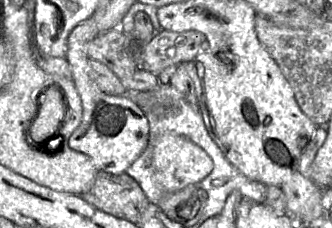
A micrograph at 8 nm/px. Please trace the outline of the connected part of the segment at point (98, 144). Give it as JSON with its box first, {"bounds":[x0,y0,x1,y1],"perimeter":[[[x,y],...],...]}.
{"bounds":[66,17,149,175],"perimeter":[[[91,17],[76,26],[68,38],[68,51],[66,60],[71,71],[72,80],[81,97],[83,116],[79,127],[72,133],[68,140],[68,146],[77,152],[87,155],[98,171],[104,171],[112,175],[123,174],[131,164],[142,154],[149,142],[149,123],[145,112],[133,102],[127,95],[110,95],[101,91],[89,76],[89,56],[87,48],[89,43],[99,35],[96,23]]]}

